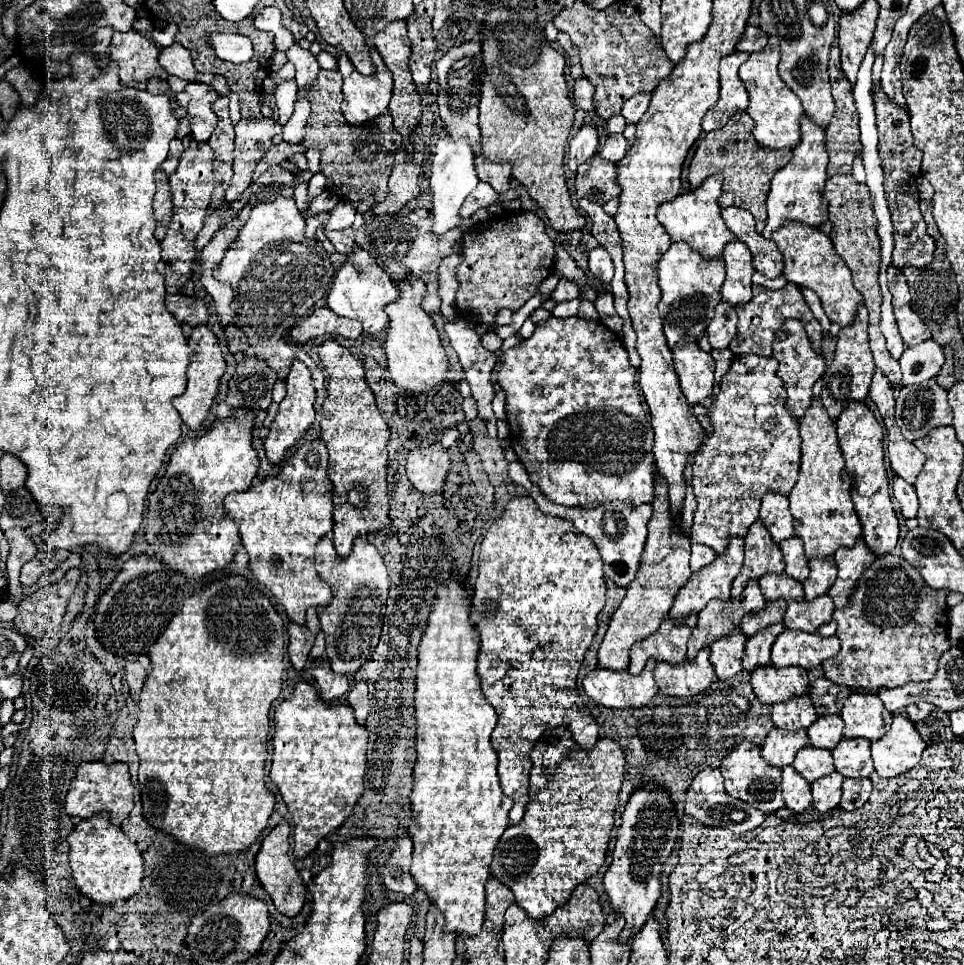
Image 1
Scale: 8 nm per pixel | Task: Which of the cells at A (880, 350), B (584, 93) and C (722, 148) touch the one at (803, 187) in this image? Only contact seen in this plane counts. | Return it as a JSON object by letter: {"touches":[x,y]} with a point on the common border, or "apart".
{"A":{"touches":[826,198]},"B":"apart","C":{"touches":[769,191]}}

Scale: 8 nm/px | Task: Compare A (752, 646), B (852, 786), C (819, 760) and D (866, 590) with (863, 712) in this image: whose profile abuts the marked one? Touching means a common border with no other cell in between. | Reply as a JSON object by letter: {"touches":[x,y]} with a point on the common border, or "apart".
{"A":"apart","B":"apart","C":"apart","D":{"touches":[865,692]}}

